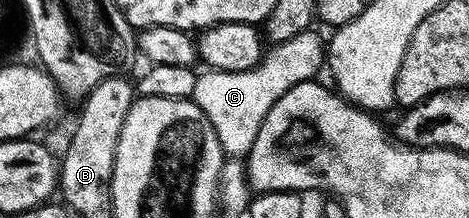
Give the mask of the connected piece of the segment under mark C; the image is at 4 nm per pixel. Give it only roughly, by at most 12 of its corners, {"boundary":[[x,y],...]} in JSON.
{"boundary":[[308,29],[242,73],[198,72],[191,100],[230,158],[324,63]]}

